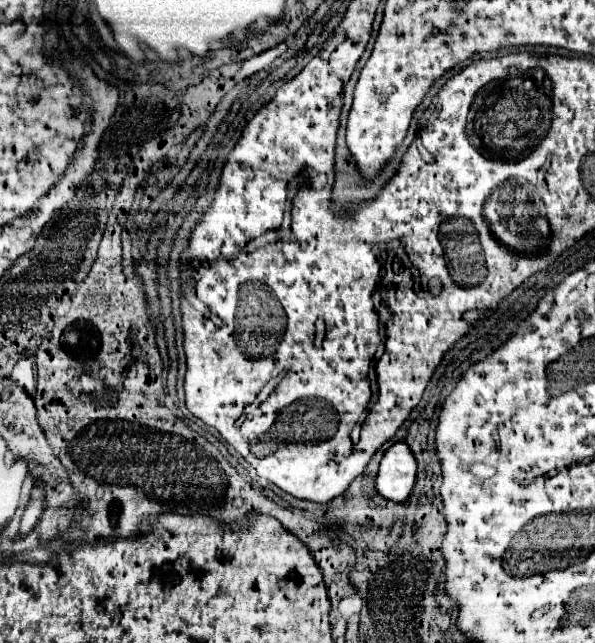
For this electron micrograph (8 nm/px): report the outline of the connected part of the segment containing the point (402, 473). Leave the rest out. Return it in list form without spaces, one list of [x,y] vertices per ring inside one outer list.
[[[395,442],[387,448],[379,472],[375,478],[375,490],[379,496],[391,502],[405,502],[415,486],[415,456],[405,442]]]

